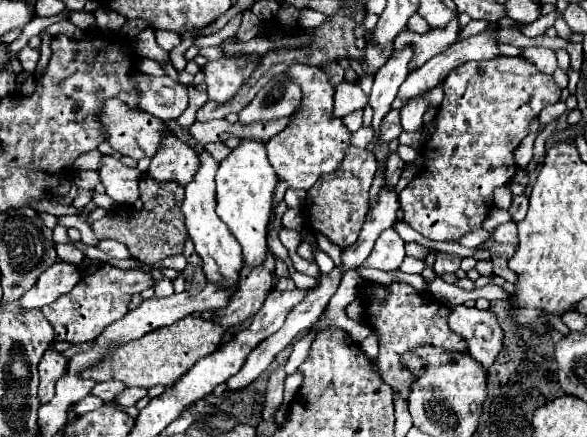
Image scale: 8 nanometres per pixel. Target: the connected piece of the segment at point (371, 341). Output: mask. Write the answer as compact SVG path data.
M371 332L371 334L361 342L361 346L363 346L363 350L375 360L375 356L377 356L377 352L379 352L379 338L377 338L377 334Z

